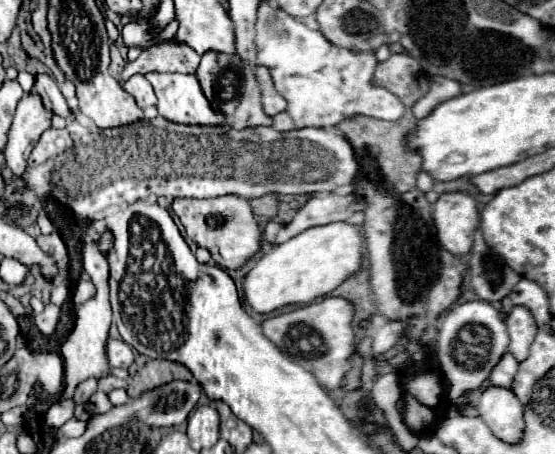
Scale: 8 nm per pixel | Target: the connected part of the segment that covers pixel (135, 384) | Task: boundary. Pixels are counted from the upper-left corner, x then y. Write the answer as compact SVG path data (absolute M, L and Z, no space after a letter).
M149 359L131 379L127 393L129 397L139 397L141 393L145 393L147 389L155 389L159 385L165 385L173 379L183 379L183 381L191 381L193 375L191 371L175 361L165 361L165 359Z

